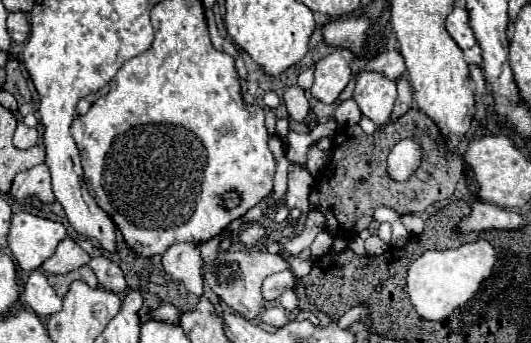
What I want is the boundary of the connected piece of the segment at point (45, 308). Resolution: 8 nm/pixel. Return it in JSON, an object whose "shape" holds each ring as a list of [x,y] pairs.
{"shape":[[[34,270],[28,278],[26,288],[24,288],[24,298],[38,316],[50,316],[58,312],[58,308],[62,308],[62,298],[56,296],[46,276],[38,270]]]}

